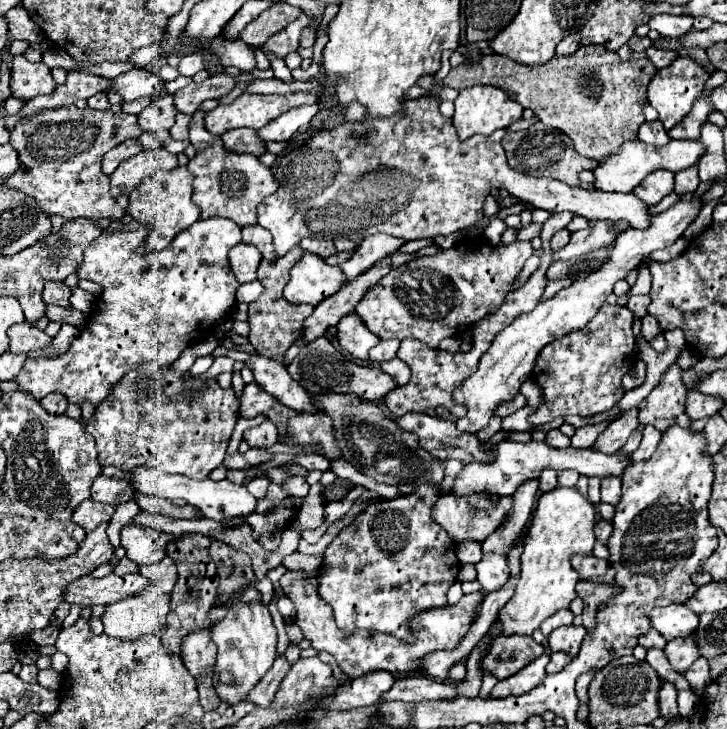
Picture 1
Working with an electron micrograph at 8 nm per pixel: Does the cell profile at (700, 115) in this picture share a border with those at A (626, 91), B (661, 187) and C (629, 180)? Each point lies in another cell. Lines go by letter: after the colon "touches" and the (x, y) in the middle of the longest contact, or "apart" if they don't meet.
A: apart
B: apart
C: touches (685, 139)

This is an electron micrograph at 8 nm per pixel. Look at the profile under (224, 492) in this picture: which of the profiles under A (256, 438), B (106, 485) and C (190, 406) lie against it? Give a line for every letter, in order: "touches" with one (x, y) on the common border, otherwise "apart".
A: apart
B: touches (132, 486)
C: touches (169, 472)

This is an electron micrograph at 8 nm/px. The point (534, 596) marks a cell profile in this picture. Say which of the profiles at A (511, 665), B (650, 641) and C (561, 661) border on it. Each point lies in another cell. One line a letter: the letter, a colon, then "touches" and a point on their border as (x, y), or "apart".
A: touches (515, 634)
B: apart
C: apart

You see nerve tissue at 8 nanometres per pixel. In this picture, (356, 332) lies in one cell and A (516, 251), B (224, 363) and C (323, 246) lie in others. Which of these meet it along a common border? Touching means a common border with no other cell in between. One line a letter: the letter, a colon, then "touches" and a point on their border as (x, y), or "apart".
A: touches (368, 327)
B: apart
C: apart

